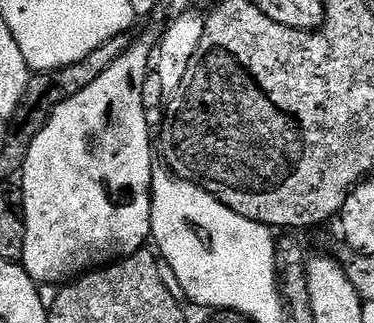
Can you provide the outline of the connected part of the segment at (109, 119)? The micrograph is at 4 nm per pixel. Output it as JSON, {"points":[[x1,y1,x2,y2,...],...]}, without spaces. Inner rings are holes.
{"points":[[144,32,136,39,133,39,132,45,114,62,95,82,90,82,74,98,62,102,58,110,48,120,48,124,30,142,30,154,26,154,24,171,18,180,18,187,24,193,24,225,26,226,26,246,24,247,24,259,22,267,30,274,30,278,35,280,37,285,56,284,63,286,77,278,97,269,103,268,115,261,117,258,132,256,145,247,144,243,149,243,152,234,152,174,154,165,152,165,152,156,154,160,154,132,148,129,149,109,144,106,142,90,146,86,146,78,150,74,148,68,148,59,153,59,154,49,158,44,158,36,152,32]]}

